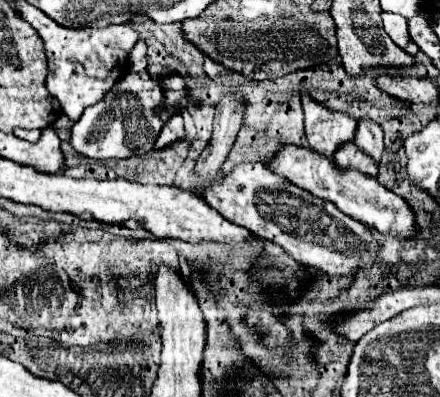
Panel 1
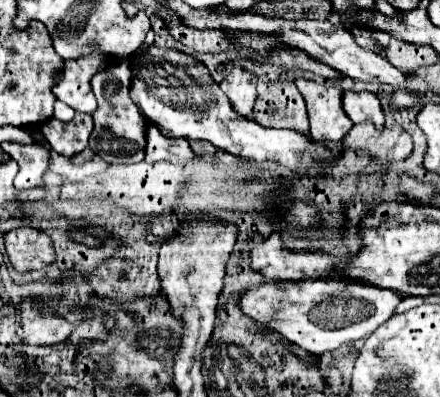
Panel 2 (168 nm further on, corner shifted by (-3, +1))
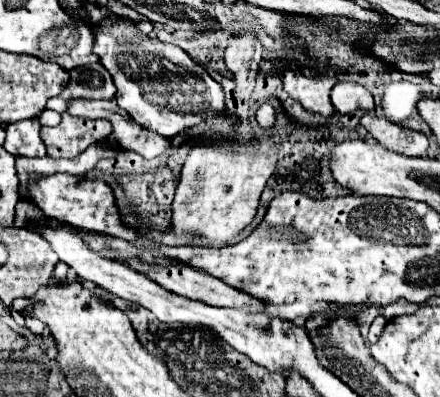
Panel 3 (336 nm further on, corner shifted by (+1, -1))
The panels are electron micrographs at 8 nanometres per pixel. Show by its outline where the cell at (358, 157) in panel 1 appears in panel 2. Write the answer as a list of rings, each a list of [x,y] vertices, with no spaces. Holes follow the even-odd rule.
[[[369,123],[353,125],[343,143],[345,151],[363,153],[377,161],[403,161],[413,147],[411,137],[401,127],[383,127],[381,131],[373,131]]]

